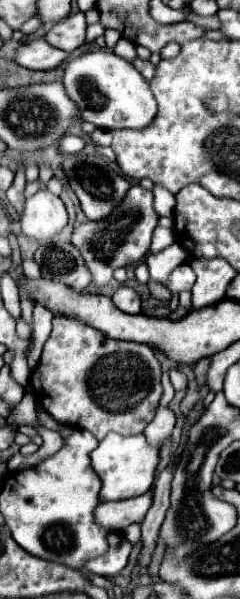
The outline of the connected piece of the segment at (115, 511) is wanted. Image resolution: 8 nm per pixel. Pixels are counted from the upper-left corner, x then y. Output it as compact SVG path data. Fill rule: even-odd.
M151 491L139 497L123 499L123 501L103 501L95 509L95 523L103 525L103 529L125 529L131 523L143 521L147 509L151 507L153 495Z

